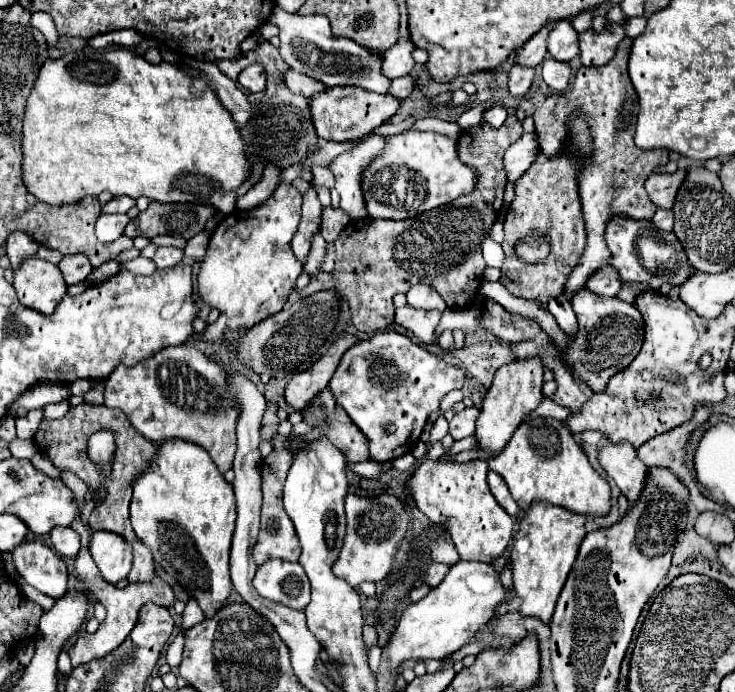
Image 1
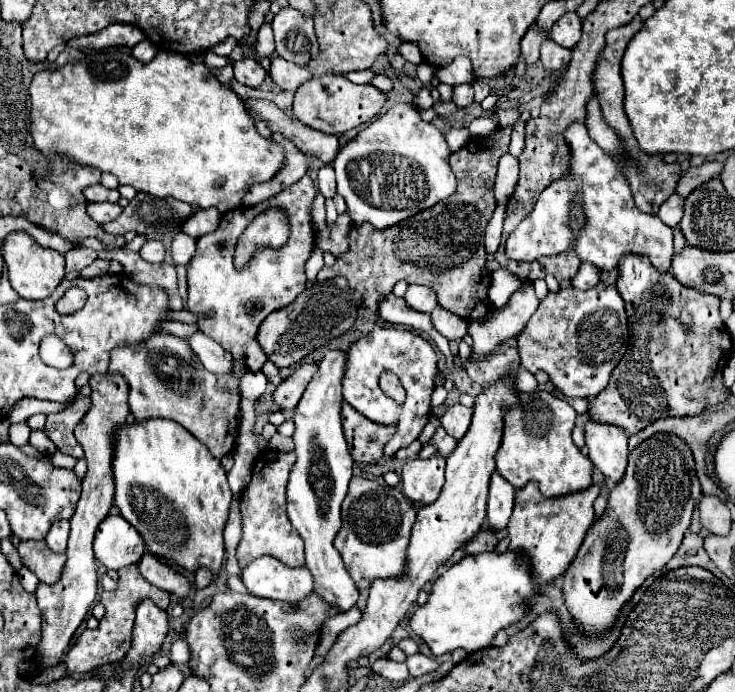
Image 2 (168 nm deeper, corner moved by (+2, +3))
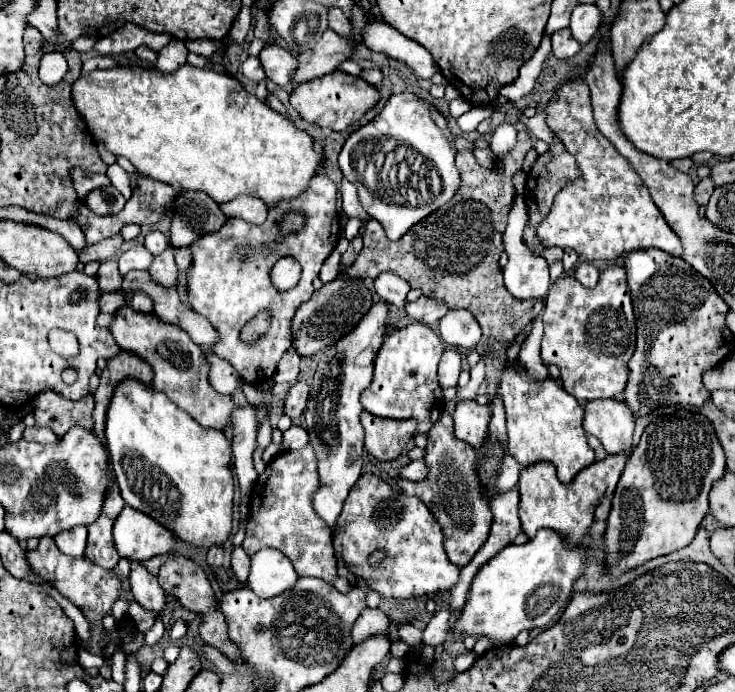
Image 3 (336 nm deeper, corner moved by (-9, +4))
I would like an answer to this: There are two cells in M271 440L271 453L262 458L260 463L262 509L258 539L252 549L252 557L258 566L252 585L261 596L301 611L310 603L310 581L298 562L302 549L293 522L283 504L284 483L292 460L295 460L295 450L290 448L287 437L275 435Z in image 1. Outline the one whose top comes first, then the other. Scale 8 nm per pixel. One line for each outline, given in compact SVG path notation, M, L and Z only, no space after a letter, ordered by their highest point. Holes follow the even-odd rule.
M275 435L272 439L271 453L262 458L260 473L262 477L262 509L260 512L260 530L257 542L252 549L252 557L257 566L269 561L269 559L283 559L283 561L298 562L302 549L297 538L297 532L293 522L287 515L284 504L284 483L291 467L292 460L295 460L295 450L290 448L290 441L287 437Z
M269 559L258 566L252 585L261 596L290 609L305 610L310 603L310 581L299 562Z

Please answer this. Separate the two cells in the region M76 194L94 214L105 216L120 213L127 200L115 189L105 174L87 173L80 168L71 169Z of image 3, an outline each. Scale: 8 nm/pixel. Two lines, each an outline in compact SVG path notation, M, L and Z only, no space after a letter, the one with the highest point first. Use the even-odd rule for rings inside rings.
M80 168L71 169L71 177L80 200L85 199L93 190L103 189L111 184L105 174L87 173Z
M110 184L103 189L96 189L88 193L83 202L94 214L105 216L120 213L124 209L124 206L126 206L127 200L124 199L118 189L115 189Z

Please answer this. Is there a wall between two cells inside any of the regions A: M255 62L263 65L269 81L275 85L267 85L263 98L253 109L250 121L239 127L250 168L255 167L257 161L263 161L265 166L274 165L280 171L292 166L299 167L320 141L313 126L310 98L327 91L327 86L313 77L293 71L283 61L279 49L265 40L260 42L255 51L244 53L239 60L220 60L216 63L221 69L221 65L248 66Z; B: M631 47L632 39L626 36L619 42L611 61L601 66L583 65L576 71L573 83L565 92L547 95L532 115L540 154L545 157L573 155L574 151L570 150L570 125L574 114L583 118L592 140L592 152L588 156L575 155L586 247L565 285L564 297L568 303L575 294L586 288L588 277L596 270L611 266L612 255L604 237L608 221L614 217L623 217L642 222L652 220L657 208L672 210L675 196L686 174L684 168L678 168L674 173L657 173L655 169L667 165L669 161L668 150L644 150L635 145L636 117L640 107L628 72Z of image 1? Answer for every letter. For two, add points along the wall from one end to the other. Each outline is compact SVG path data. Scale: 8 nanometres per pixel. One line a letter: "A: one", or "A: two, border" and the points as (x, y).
A: two, border (290, 68), (283, 75), (283, 83), (293, 92), (309, 98)
B: two, border (655, 172), (644, 181), (643, 187), (648, 198), (657, 207)

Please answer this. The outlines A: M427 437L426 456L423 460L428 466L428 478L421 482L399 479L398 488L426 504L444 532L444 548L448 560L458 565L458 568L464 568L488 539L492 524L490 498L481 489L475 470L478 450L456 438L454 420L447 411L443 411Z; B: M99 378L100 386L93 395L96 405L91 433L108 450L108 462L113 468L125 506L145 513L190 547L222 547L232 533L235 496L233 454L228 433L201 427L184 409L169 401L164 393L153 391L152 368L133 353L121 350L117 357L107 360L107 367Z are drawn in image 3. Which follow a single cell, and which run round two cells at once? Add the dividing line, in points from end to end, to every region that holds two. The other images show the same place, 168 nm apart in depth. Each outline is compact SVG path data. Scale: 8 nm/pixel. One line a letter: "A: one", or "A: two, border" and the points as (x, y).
A: one
B: two, border (150, 386), (127, 378), (115, 387), (105, 415), (104, 435), (107, 447)

